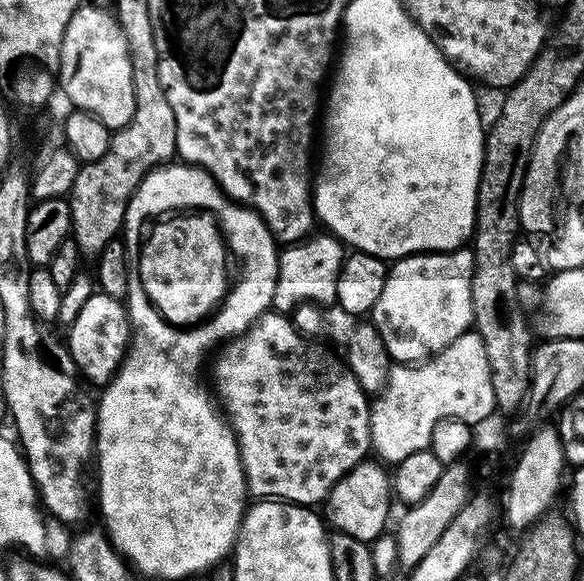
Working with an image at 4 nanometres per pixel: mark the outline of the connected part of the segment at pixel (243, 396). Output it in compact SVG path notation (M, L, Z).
M269 310L255 320L246 331L234 340L229 340L215 353L216 365L212 368L212 376L216 379L214 392L218 397L219 407L223 415L232 426L232 432L236 435L236 443L240 445L240 461L244 467L244 483L249 493L253 492L253 497L267 498L269 500L286 500L289 504L302 504L305 506L316 506L316 503L327 501L332 493L332 487L341 480L354 466L365 463L372 447L372 435L370 434L370 418L372 410L370 407L369 393L358 386L358 378L348 368L343 359L340 360L328 348L323 348L320 344L315 344L315 339L309 338L305 333L296 329L295 324L287 315L275 310Z

